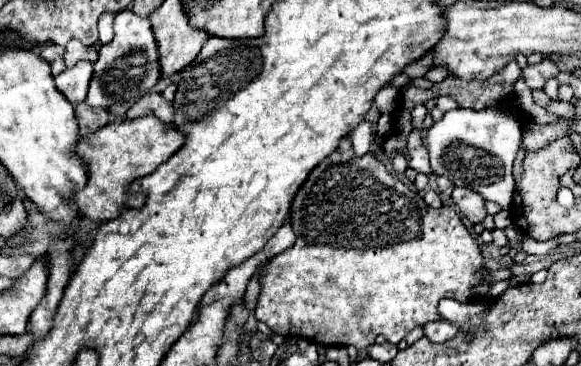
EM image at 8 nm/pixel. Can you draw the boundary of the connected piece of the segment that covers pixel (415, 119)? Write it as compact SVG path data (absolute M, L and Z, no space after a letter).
M418 105L418 107L414 107L414 111L412 111L412 123L414 123L414 127L420 131L420 135L422 135L422 143L426 143L424 117L426 117L426 107L424 107L424 105Z

